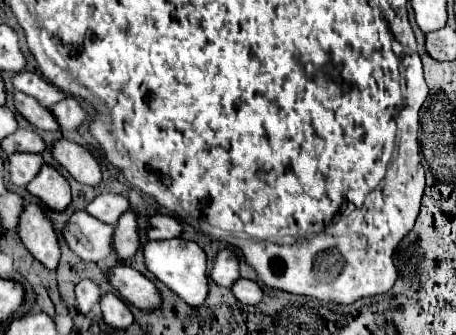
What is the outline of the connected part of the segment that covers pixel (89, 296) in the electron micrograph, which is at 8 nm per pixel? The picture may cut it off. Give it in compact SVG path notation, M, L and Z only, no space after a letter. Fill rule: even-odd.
M83 279L75 287L75 295L77 295L77 309L81 313L89 313L93 309L93 305L99 303L101 287L91 279Z

